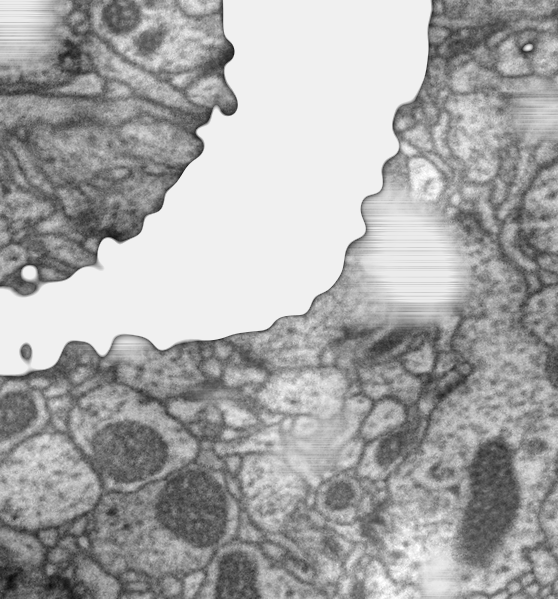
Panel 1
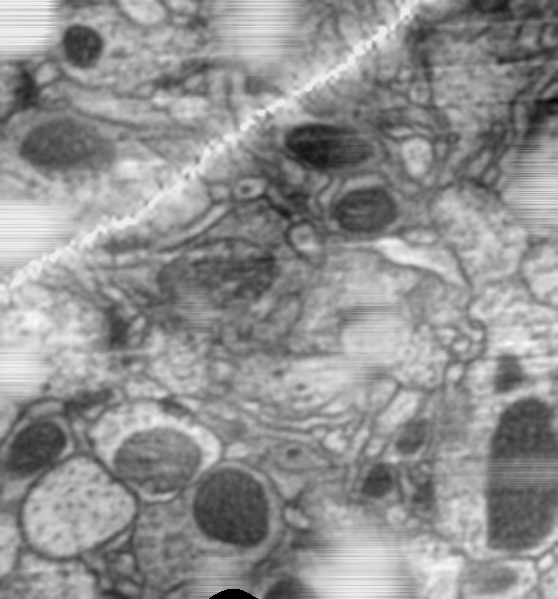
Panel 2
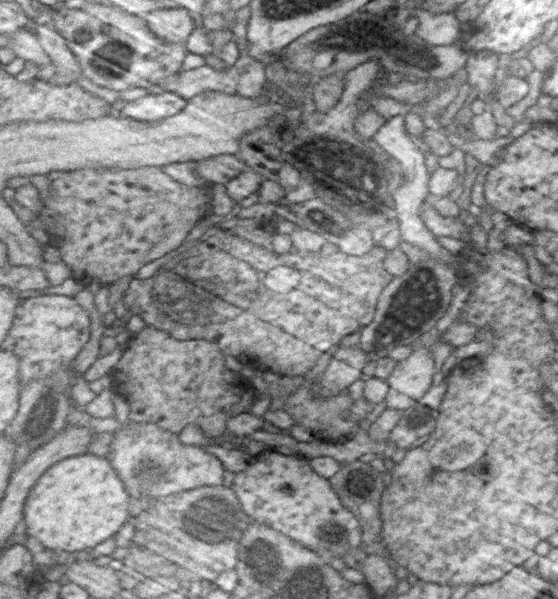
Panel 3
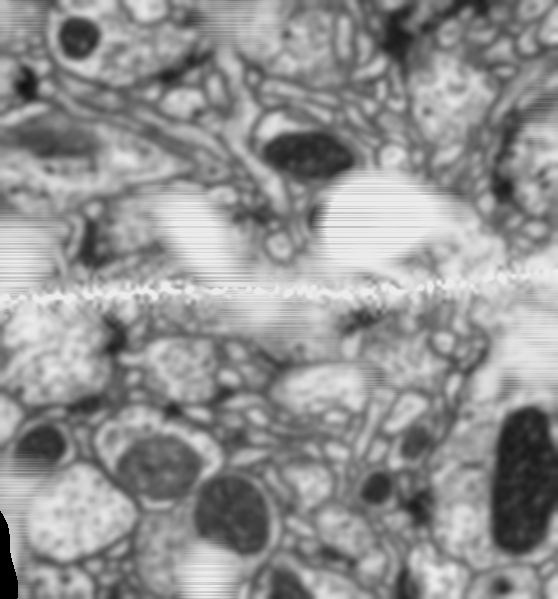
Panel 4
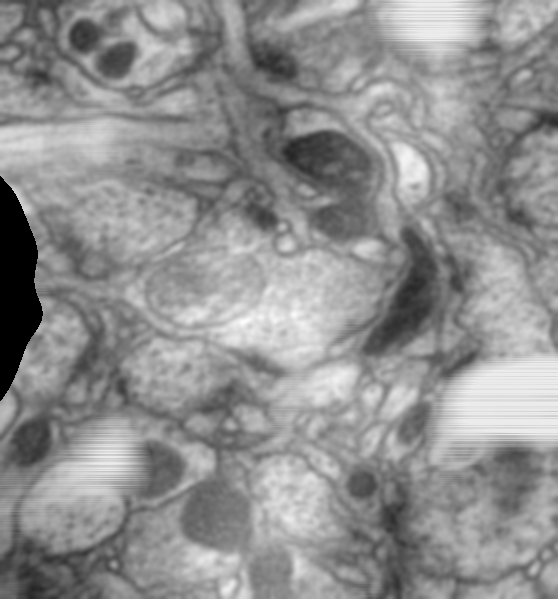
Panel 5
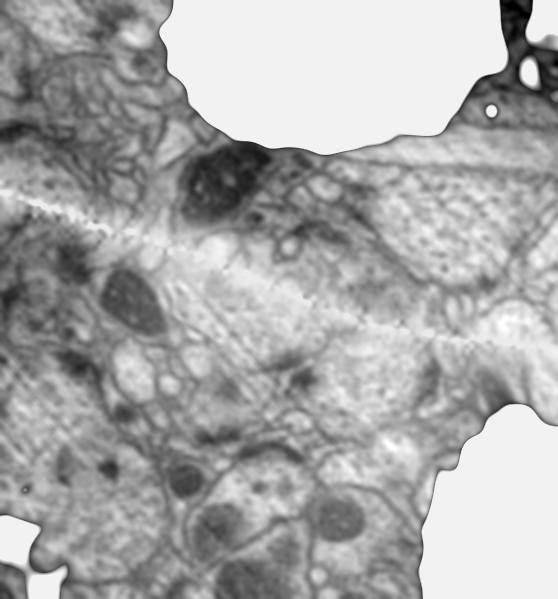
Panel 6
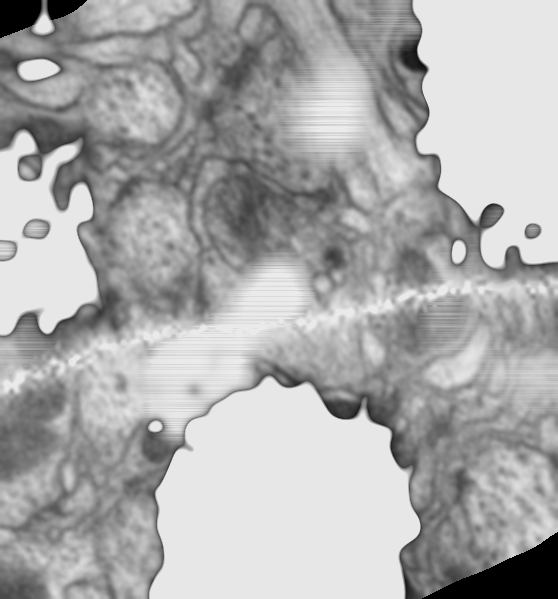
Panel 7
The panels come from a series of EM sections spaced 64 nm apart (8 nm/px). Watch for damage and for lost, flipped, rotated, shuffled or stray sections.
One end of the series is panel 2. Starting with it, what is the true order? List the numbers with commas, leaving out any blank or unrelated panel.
2, 4, 1, 5, 7, 3, 6

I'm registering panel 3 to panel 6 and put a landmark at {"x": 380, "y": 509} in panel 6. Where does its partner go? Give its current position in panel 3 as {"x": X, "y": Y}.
{"x": 165, "y": 512}

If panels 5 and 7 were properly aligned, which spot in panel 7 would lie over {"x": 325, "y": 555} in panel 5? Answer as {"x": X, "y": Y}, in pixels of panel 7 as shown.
{"x": 76, "y": 444}

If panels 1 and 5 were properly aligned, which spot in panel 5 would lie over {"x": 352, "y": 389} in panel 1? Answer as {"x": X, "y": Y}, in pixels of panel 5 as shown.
{"x": 362, "y": 379}

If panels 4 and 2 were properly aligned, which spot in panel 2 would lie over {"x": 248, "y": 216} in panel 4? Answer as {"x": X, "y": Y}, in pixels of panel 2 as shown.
{"x": 271, "y": 209}

